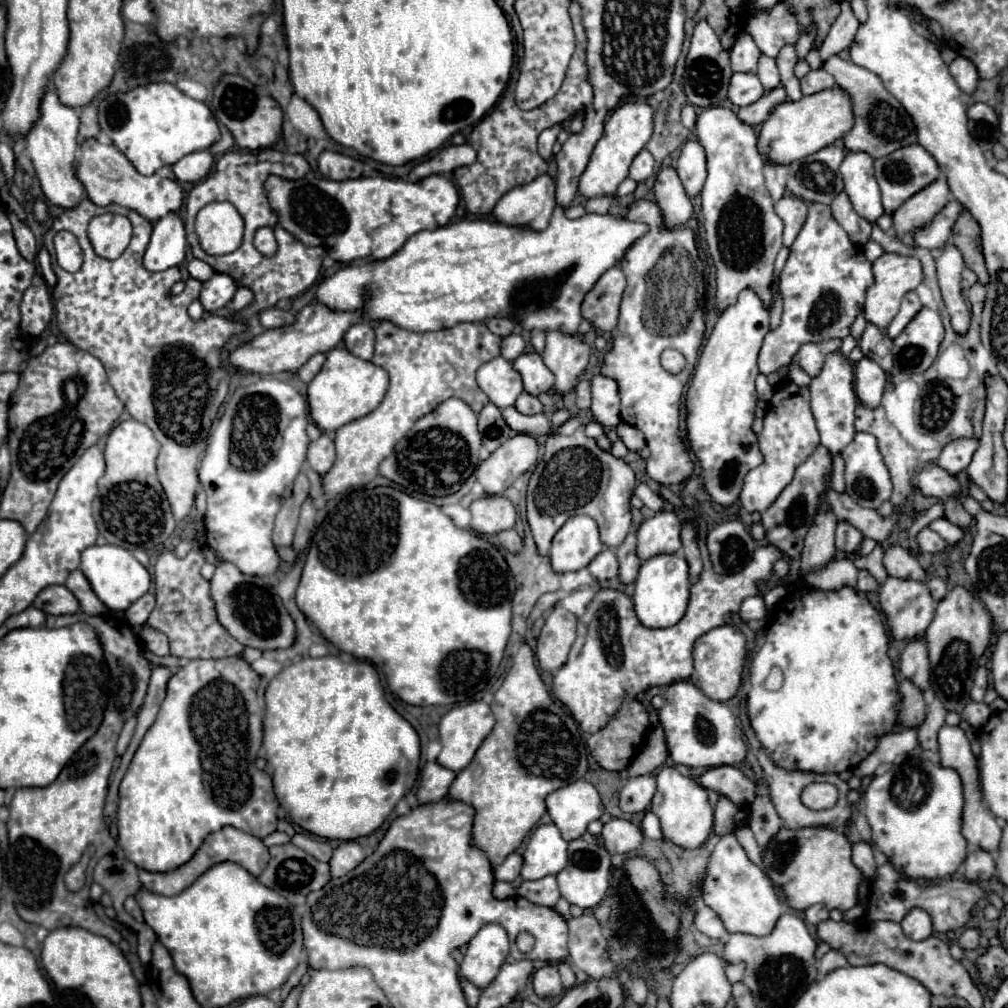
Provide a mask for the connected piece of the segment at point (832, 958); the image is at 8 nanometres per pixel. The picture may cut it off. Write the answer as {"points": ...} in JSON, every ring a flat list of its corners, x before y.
{"points":[[829,950,821,960,817,960,817,968,821,974,827,974,835,968,841,968,847,964,847,958,839,950]]}

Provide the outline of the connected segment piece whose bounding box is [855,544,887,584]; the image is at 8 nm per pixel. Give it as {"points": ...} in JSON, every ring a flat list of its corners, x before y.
{"points":[[877,544,877,548,875,548,869,556,857,558,857,560,855,560,855,566,857,566,857,568,865,568,865,570,869,570,869,572,877,578,877,582,883,584,885,578,887,578,887,572,885,572,881,560,883,560,883,548,881,548,881,544]]}

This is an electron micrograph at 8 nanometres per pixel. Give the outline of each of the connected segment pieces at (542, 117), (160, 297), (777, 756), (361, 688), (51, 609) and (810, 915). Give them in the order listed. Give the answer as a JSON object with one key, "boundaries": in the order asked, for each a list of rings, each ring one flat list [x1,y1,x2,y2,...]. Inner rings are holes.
{"boundaries":[[[571,2,569,14,571,14,571,22,573,22,573,28,575,28,577,50,571,58,571,66,567,70,565,82,563,82,561,90,557,92,557,96,553,100,547,100,539,108,525,112,515,104,513,88,509,88,507,94,501,96,497,106,471,132,471,144,475,144,473,148,477,150,477,160,475,160,475,164,457,168,455,170,455,180,461,188,461,194,463,194,463,200,465,200,467,208,473,214,491,214,495,204,499,202,499,198,505,192,509,192,513,186,527,184,527,182,535,180,537,176,545,174,547,172,547,162,537,152,539,132,543,128,549,128,549,126,557,124,557,122,565,122,565,120,573,118,583,108,587,108,589,102,593,102,593,86,589,82,587,62,585,62,587,38,585,38,585,28,583,28,583,22,581,22,581,6,577,2]],[[85,196,75,208,65,210,53,222,45,236,45,248,51,254,53,272,57,274,57,286,53,290,57,328,67,342,103,362,109,384,125,404,127,412,153,430,161,444,157,476,173,516,179,522,191,514,195,490,199,486,197,468,205,450,207,432,229,392,229,372,221,360,221,350,231,336,245,334,249,328,245,322,225,316,193,320,187,314,187,308,199,298,199,282,189,278,185,290,179,296,173,296,171,286,181,278,179,268,165,272,149,272,143,268,143,250,147,248,151,230,153,224,135,210,117,204,101,208],[107,212,125,214,133,224,131,244,115,260,97,256,87,238,91,218],[61,230,79,238,85,256,75,274,65,272,55,258,53,236]],[[841,586,839,590,809,590,801,598,785,598,777,608,779,610,773,610,773,614,769,618,769,626,765,630,767,642,753,656,751,668,749,668,751,690,747,694,747,716,749,716,751,728,757,736,757,740,761,742,763,750,767,752,767,756,775,762,775,766,779,766,783,770,799,770,799,772,815,772,815,774,839,774,843,770,851,770,851,768,859,766,871,752,875,752,881,736,893,732,893,728,897,726,897,680,895,680,893,662,889,658,889,638,887,638,885,624,877,612,877,608,867,598,859,596,857,590,851,586],[775,664,779,668,783,668,785,682,779,692,767,692,763,688,763,682,765,682,765,676,769,674,771,666,775,666]],[[323,656,323,658,301,658,299,662,285,666,267,686,265,692,265,702,267,702,267,712,265,712,265,720,263,720,263,728,265,728,265,738,263,738,263,748,267,752,267,770,271,774,273,780,273,790,275,796,279,800,279,804,285,808,285,812,291,816,291,820,301,826,303,830,309,830,315,836,321,838,337,838,337,840,355,840,361,836,369,836,371,832,375,832,385,818,393,812,395,804,413,788,415,780,417,780,417,770,419,770,419,736,415,732,415,728,403,718,399,716,393,706,385,706,385,694,379,682,379,674,375,670,375,666,371,662,343,662,337,656]],[[49,586,39,592,33,602,35,608,43,610,45,614,75,614,79,612,77,598,69,592,67,586]],[[815,904,815,906,811,906,811,908,805,910,805,920,807,920,809,924,813,924,813,926,817,926,819,922,823,922,823,920,827,920,827,918,829,918,829,910,823,908,821,904]]]}

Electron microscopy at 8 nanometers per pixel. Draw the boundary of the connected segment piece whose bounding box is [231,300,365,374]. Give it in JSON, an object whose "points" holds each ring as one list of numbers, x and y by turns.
{"points":[[313,300,305,308,301,308,295,316,295,322,289,326,265,330,261,336,255,336,251,342,241,344,233,354,231,354,231,364,239,370,247,372,257,372,257,374,275,374,275,372,295,372,299,370,313,354,319,352,329,352,335,346,339,346,345,338,345,332,363,320,365,314,357,314,357,310,349,312,339,312,339,310,329,310,329,306]]}

